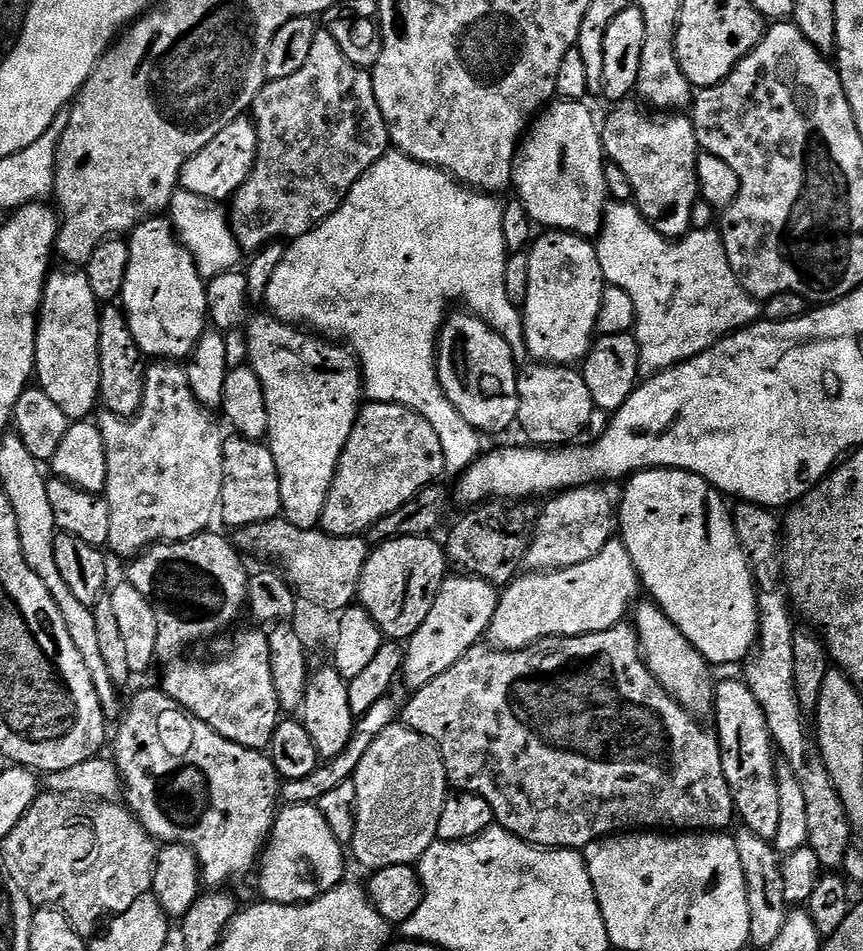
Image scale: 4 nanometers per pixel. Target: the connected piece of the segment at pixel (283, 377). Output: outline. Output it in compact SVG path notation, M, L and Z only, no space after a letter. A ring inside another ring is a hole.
M272 314L265 315L254 317L248 324L247 363L254 374L258 374L258 382L262 382L268 419L266 443L274 454L282 490L280 511L283 519L294 526L319 529L322 510L326 510L326 498L338 470L338 458L342 458L346 438L350 438L356 414L366 396L364 377L360 375L360 364L343 343L333 342L295 324L286 324Z

